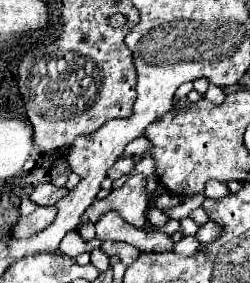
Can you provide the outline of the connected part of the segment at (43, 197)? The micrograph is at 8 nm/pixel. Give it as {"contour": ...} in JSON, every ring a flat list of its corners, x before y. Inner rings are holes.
{"contour":[[45,182,45,184,35,186,33,192,29,194,29,198,37,206,55,206,67,192,69,192,67,188,57,188,57,186]]}

